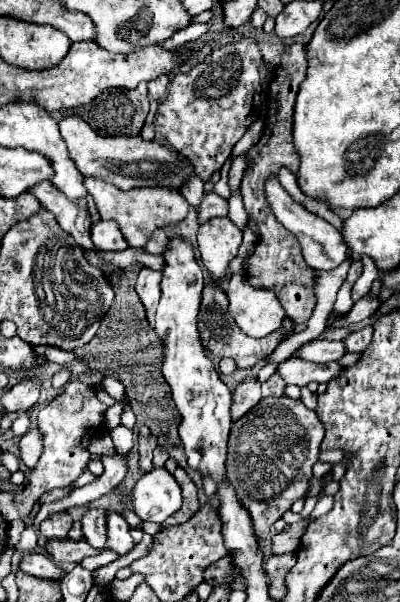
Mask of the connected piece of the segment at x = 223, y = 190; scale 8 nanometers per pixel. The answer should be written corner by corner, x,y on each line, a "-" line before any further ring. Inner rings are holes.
232,157
226,160
220,170
220,180
214,186
214,192
225,199
229,199
229,197
231,196
231,190
228,184
228,174
230,166
232,164
232,160

